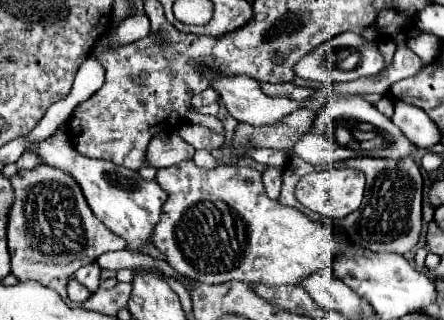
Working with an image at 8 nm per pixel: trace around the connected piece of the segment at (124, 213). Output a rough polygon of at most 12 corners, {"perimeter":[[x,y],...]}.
{"perimeter":[[60,131],[30,145],[82,187],[128,251],[152,245],[166,191],[88,159]]}

